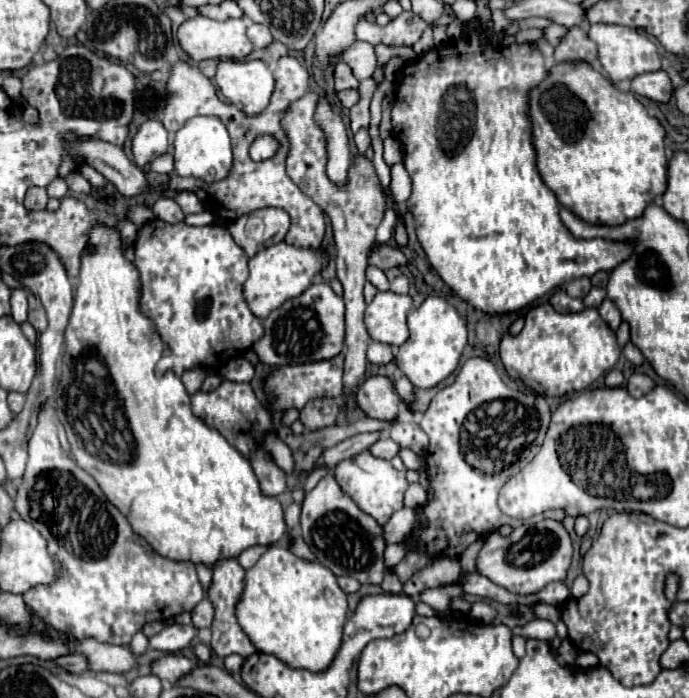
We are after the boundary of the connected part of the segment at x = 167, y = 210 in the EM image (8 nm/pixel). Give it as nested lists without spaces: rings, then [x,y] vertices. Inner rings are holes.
[[[160,198],[154,206],[152,206],[156,218],[168,222],[168,224],[178,224],[184,220],[184,212],[180,210],[180,206],[172,200],[172,198]]]

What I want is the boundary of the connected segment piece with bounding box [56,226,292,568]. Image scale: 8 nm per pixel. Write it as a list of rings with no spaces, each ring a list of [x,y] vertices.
[[[96,226],[90,232],[90,242],[96,246],[94,254],[84,254],[82,256],[82,268],[80,268],[80,288],[76,290],[76,300],[74,300],[74,308],[70,314],[70,322],[64,334],[64,354],[62,354],[62,374],[60,374],[60,382],[56,386],[56,410],[58,410],[58,420],[64,424],[66,434],[68,434],[68,442],[72,446],[72,454],[74,460],[80,468],[84,468],[102,488],[102,492],[106,494],[106,498],[120,508],[120,512],[126,512],[128,522],[132,524],[132,530],[142,536],[154,552],[158,552],[160,556],[168,558],[168,560],[176,560],[176,562],[192,562],[192,564],[204,564],[208,568],[212,568],[212,564],[216,564],[216,560],[224,560],[224,558],[238,558],[246,548],[252,546],[272,546],[278,542],[292,542],[290,540],[290,532],[284,520],[284,510],[278,502],[278,498],[274,496],[266,496],[260,490],[258,478],[248,462],[248,458],[244,458],[236,448],[232,448],[224,436],[220,432],[216,432],[216,428],[210,428],[204,420],[200,420],[198,416],[194,416],[192,406],[190,406],[190,394],[186,392],[182,380],[168,370],[166,374],[162,374],[160,378],[154,374],[154,366],[160,360],[160,356],[168,350],[160,336],[156,334],[154,324],[140,314],[138,310],[138,290],[140,290],[140,280],[138,280],[138,272],[134,268],[132,262],[128,262],[124,258],[124,246],[120,242],[118,236],[118,228],[102,228]]]

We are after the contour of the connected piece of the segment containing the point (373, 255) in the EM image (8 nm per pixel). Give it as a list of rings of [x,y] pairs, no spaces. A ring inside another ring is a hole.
[[[382,244],[382,246],[374,246],[370,250],[368,264],[370,266],[376,266],[380,270],[386,270],[386,268],[406,266],[408,264],[408,258],[402,254],[402,250],[392,248],[388,244]]]

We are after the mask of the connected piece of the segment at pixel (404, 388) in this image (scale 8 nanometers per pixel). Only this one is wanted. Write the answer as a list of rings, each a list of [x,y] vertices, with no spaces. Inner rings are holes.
[[[428,296],[416,310],[408,314],[408,328],[410,328],[410,338],[400,346],[398,356],[396,356],[396,366],[408,376],[402,376],[394,380],[396,392],[404,402],[416,400],[414,388],[434,388],[442,380],[446,380],[460,364],[460,356],[468,344],[468,332],[466,332],[466,322],[460,316],[460,312],[446,302],[442,296]]]

